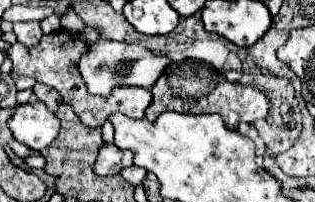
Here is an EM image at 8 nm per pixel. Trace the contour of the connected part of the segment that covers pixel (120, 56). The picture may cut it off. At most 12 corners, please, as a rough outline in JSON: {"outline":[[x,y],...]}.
{"outline":[[97,39],[79,61],[89,93],[151,89],[171,63],[135,43]]}

